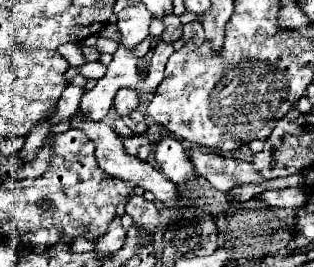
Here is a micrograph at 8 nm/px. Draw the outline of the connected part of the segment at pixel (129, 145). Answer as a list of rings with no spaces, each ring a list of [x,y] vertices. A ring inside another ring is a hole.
[[[132,135],[132,137],[124,139],[124,151],[132,157],[138,157],[138,159],[146,161],[150,151],[152,151],[152,143],[146,135]]]

